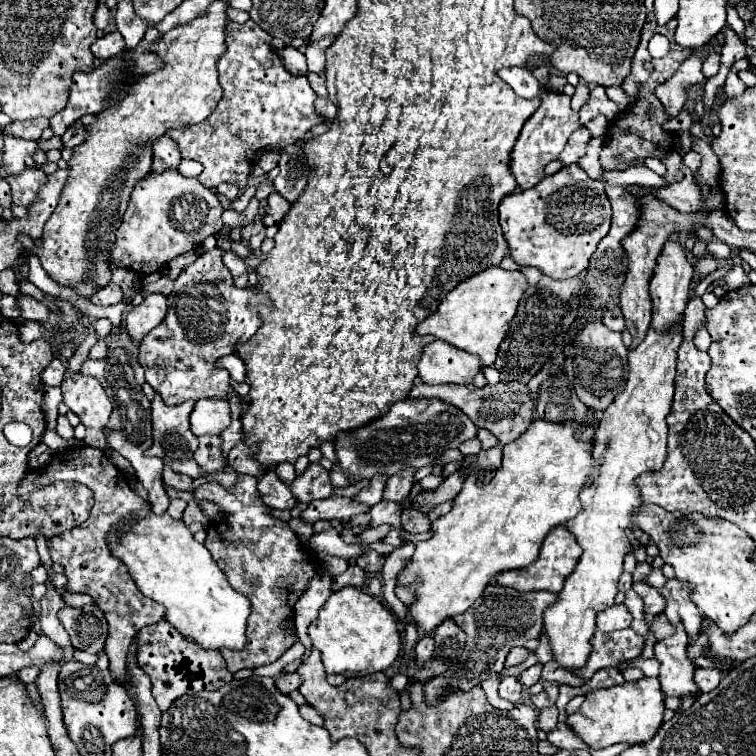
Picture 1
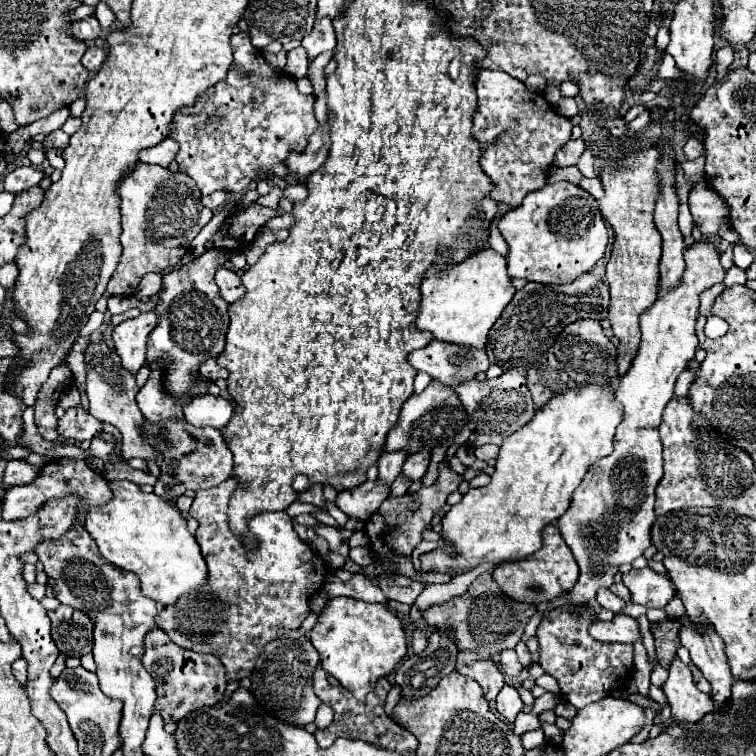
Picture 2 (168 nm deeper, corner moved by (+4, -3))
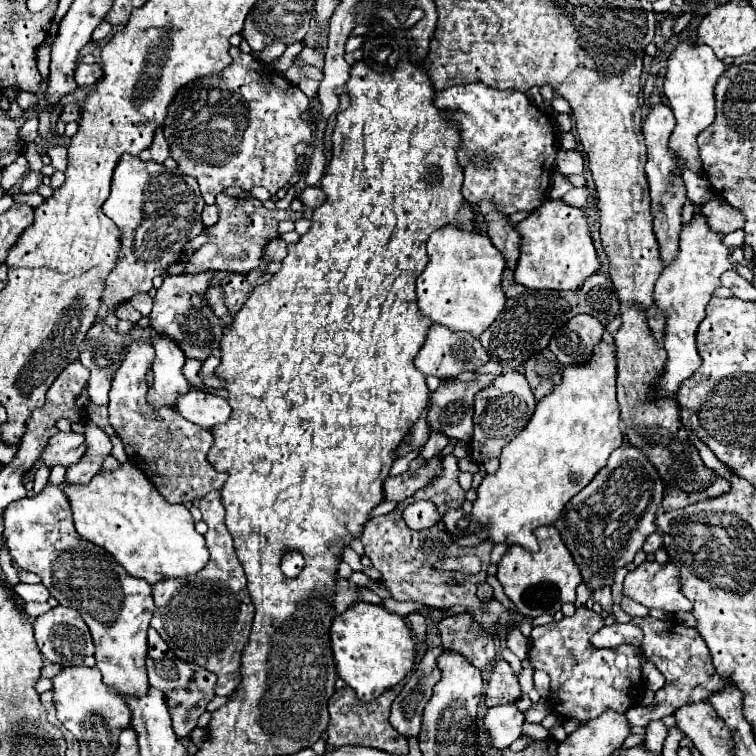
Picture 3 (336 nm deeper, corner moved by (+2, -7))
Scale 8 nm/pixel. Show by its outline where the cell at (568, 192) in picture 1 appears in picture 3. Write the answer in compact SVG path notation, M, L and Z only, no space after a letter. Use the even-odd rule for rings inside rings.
M548 198L540 210L530 212L528 218L514 228L520 234L520 258L514 278L526 288L576 290L600 268L600 258L590 236L590 224L582 208L570 206L564 200Z

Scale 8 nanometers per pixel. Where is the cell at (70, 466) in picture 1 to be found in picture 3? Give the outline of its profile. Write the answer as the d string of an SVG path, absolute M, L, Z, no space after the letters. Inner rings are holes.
M84 432L84 434L86 434L88 450L86 450L84 458L80 458L80 462L66 468L66 478L62 484L58 484L58 486L46 484L46 488L40 494L8 504L8 508L2 514L4 538L6 538L6 546L10 550L12 560L20 568L38 574L42 578L42 584L50 590L50 594L60 604L64 604L64 606L74 604L74 608L82 614L82 620L88 624L92 638L94 638L94 646L96 646L94 658L96 658L98 670L104 676L104 684L110 690L118 692L118 696L124 700L126 698L142 698L150 690L144 660L146 660L146 652L148 652L146 630L150 626L148 622L154 612L152 586L148 582L144 582L142 578L134 578L128 572L124 572L124 568L120 564L116 564L108 552L104 552L100 546L88 542L86 538L80 538L80 534L76 534L76 530L74 530L72 508L70 508L68 496L64 494L64 488L70 484L88 484L94 478L94 474L100 470L102 460L112 452L112 442L106 432Z

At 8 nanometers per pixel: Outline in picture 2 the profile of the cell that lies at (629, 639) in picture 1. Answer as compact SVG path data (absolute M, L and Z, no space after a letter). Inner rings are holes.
M568 604L548 612L542 618L536 634L542 670L556 678L564 700L570 702L576 710L582 710L584 706L624 686L624 680L628 680L634 670L634 648L630 644L604 644L590 638L588 628L597 620L592 607ZM574 614L578 614L578 618Z

